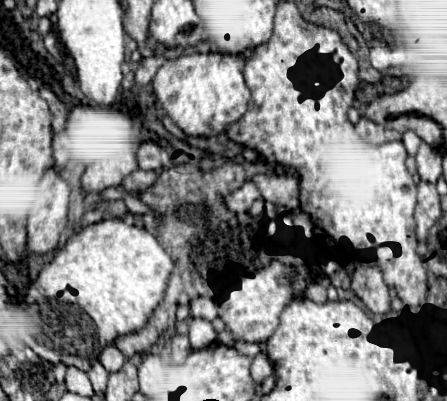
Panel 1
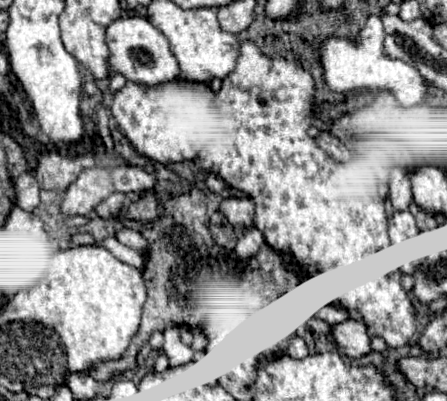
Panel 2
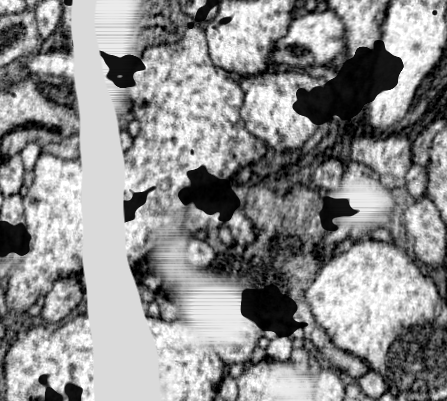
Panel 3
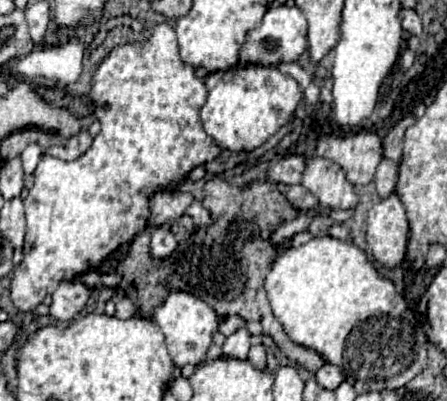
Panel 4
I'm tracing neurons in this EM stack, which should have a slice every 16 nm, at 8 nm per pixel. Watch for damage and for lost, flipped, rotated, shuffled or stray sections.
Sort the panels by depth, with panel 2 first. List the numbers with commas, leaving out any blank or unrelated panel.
2, 4, 3, 1

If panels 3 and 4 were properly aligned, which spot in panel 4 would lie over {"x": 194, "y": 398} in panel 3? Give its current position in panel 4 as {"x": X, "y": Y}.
{"x": 143, "y": 397}

